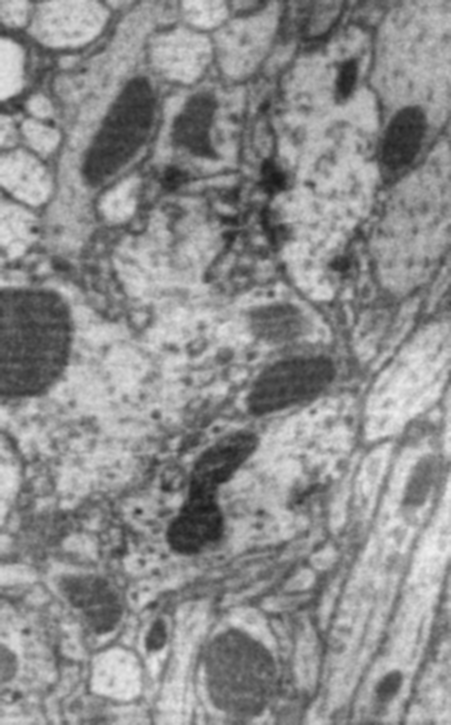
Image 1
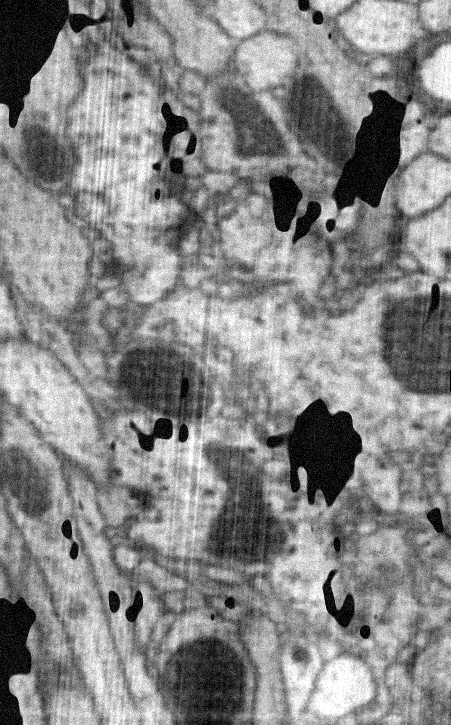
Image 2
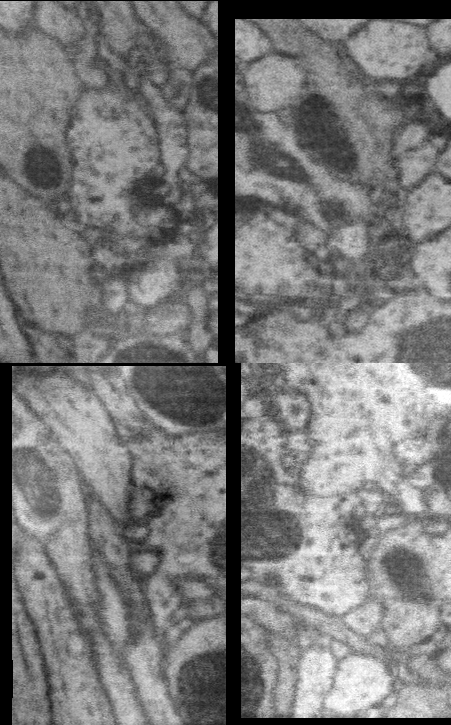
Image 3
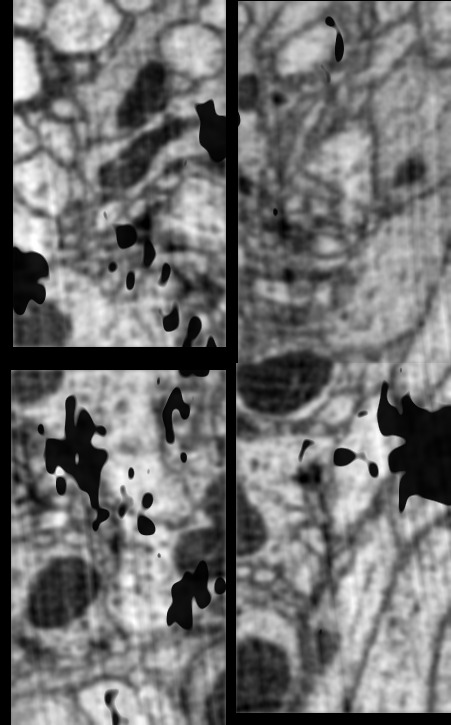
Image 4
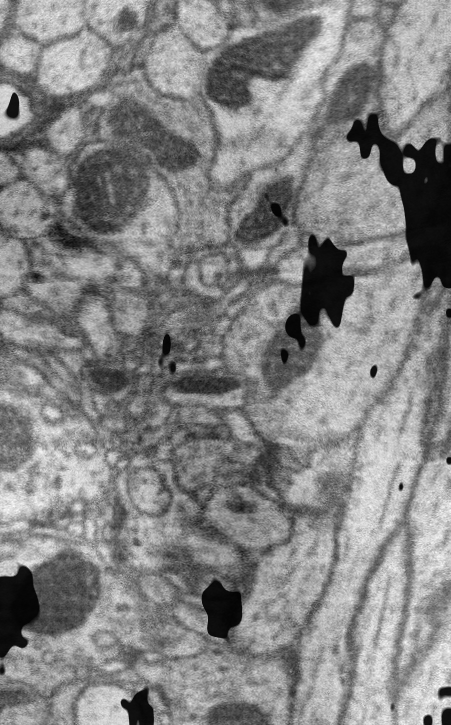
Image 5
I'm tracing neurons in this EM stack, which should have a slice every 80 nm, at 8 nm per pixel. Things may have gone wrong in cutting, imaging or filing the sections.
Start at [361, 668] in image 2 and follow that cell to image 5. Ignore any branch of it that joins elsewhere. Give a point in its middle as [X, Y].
[111, 719]

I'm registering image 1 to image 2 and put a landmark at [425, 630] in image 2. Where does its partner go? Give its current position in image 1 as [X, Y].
[38, 632]

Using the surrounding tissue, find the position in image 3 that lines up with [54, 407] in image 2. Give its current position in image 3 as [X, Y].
[66, 410]

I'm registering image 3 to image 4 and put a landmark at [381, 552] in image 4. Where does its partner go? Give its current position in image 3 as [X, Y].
[92, 563]

